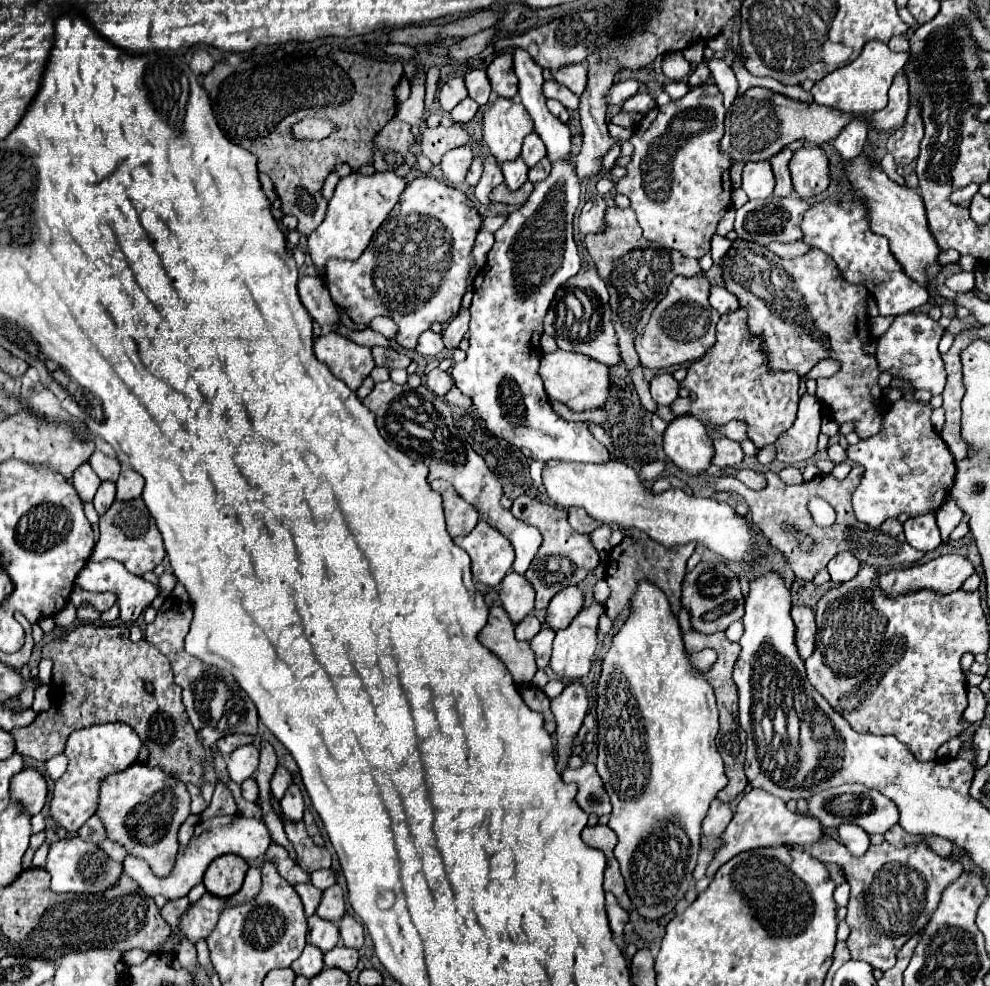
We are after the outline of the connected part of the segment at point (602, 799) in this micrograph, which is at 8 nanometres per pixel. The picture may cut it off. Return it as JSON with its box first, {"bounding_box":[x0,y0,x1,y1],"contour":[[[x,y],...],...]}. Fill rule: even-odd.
{"bounding_box":[562,763,610,817],"contour":[[[584,763],[580,769],[570,769],[562,773],[564,783],[576,783],[578,793],[576,793],[576,803],[582,811],[596,813],[598,817],[610,813],[610,799],[606,795],[606,789],[602,785],[600,775],[596,773],[596,767],[592,763]]]}

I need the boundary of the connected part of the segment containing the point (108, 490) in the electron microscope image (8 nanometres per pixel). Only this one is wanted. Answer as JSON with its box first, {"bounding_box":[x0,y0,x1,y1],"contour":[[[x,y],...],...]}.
{"bounding_box":[92,481,116,515],"contour":[[[102,481],[102,485],[98,487],[98,491],[94,495],[94,501],[92,501],[96,511],[98,511],[98,515],[104,515],[108,511],[108,507],[114,501],[114,497],[116,497],[116,485],[112,481]]]}

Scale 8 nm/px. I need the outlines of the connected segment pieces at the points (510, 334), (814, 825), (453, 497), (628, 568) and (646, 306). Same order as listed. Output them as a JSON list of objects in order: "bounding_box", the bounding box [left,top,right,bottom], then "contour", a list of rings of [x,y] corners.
[{"bounding_box":[452,153,610,463],"contour":[[[576,153],[570,159],[552,163],[550,175],[542,183],[534,185],[528,201],[518,211],[510,213],[504,227],[496,231],[496,243],[490,249],[484,267],[472,281],[474,297],[470,305],[470,347],[466,351],[466,359],[452,367],[452,379],[454,385],[472,399],[486,427],[496,437],[502,437],[518,447],[526,457],[534,461],[562,459],[580,463],[604,463],[610,459],[606,447],[590,435],[586,423],[570,423],[554,413],[538,375],[538,361],[542,355],[540,335],[544,331],[542,319],[556,289],[574,277],[582,267],[582,259],[572,237],[572,217],[580,197],[580,179],[574,171],[574,157]]]},{"bounding_box":[694,789,824,893],"contour":[[[752,789],[750,793],[746,793],[740,803],[738,803],[738,809],[734,813],[734,819],[730,821],[730,825],[726,827],[722,839],[724,839],[724,845],[716,851],[710,867],[708,867],[708,873],[702,881],[694,883],[696,891],[702,893],[708,883],[712,881],[716,869],[720,869],[726,861],[730,861],[734,855],[742,853],[742,851],[750,851],[750,849],[760,849],[760,847],[776,847],[776,845],[812,845],[816,843],[818,839],[822,839],[824,829],[822,825],[818,823],[818,819],[814,817],[808,817],[808,815],[798,815],[798,813],[792,813],[786,809],[786,803],[770,793],[766,793],[764,789]]]},{"bounding_box":[430,481,478,537],"contour":[[[432,481],[430,483],[432,489],[436,493],[442,495],[444,499],[444,513],[446,513],[446,525],[448,525],[448,533],[452,537],[458,537],[458,535],[468,535],[476,523],[478,523],[478,511],[466,503],[456,491],[454,487],[450,487],[450,483],[446,481]]]},{"bounding_box":[606,529,696,621],"contour":[[[622,529],[622,533],[624,533],[624,539],[620,541],[620,545],[612,547],[610,557],[608,557],[608,567],[606,567],[606,583],[610,587],[610,597],[606,599],[608,617],[612,621],[616,621],[618,613],[628,611],[628,599],[632,597],[632,593],[642,577],[648,577],[666,593],[674,615],[678,615],[678,611],[680,611],[680,585],[682,585],[682,579],[686,575],[686,561],[694,553],[696,543],[686,543],[686,547],[666,549],[660,543],[650,541],[648,535],[642,535],[642,531]]]},{"bounding_box":[586,207,702,369],"contour":[[[610,207],[606,211],[606,231],[598,235],[586,235],[586,251],[592,257],[600,279],[606,283],[610,293],[610,309],[612,309],[612,323],[618,337],[618,349],[622,361],[628,369],[640,365],[638,355],[634,351],[634,337],[644,329],[646,321],[650,319],[652,309],[656,303],[666,295],[670,281],[676,275],[692,277],[700,275],[702,269],[698,267],[696,259],[688,259],[678,251],[664,249],[654,241],[642,237],[642,229],[638,227],[636,215],[632,209]]]}]

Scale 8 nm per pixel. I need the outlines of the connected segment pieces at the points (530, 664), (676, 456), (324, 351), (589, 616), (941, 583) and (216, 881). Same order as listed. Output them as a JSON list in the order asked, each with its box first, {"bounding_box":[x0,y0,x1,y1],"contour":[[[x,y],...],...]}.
[{"bounding_box":[478,607,536,683],"contour":[[[490,607],[488,623],[478,633],[478,641],[498,655],[516,683],[530,683],[536,673],[534,651],[526,641],[514,637],[514,623],[502,607]]]},{"bounding_box":[664,415,714,477],"contour":[[[692,415],[676,417],[664,433],[664,451],[670,461],[690,477],[706,473],[714,447],[706,427]]]},{"bounding_box":[314,331,374,391],"contour":[[[334,331],[322,333],[314,341],[314,353],[318,361],[326,363],[332,375],[342,379],[352,391],[356,391],[374,369],[370,347],[362,347]]]},{"bounding_box":[550,605,602,679],"contour":[[[602,605],[584,607],[570,627],[556,631],[550,667],[562,679],[582,679],[588,675],[596,651],[596,631]]]},{"bounding_box":[880,553,974,597],"contour":[[[948,553],[938,559],[932,559],[924,565],[912,565],[898,571],[880,575],[882,593],[896,597],[920,589],[934,589],[942,595],[952,593],[962,587],[962,583],[974,573],[968,557],[960,553]]]},{"bounding_box":[204,855,248,897],"contour":[[[222,855],[214,859],[204,875],[204,887],[216,897],[230,897],[240,891],[248,865],[238,855]]]}]

